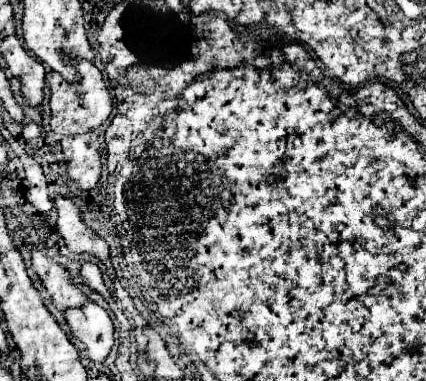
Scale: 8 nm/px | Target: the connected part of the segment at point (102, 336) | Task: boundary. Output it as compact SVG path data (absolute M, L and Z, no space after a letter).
M86 302L82 308L64 312L64 320L84 348L92 362L102 364L114 346L114 324L104 308L94 302Z

